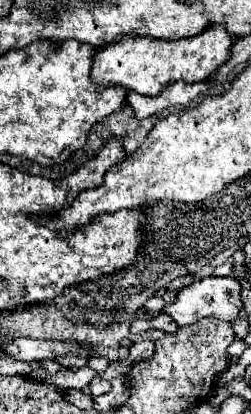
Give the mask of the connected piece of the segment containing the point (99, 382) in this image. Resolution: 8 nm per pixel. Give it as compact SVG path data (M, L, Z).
M93 378L91 384L89 384L89 388L91 388L93 396L101 396L101 394L110 391L111 384L109 381L103 380L103 378Z

